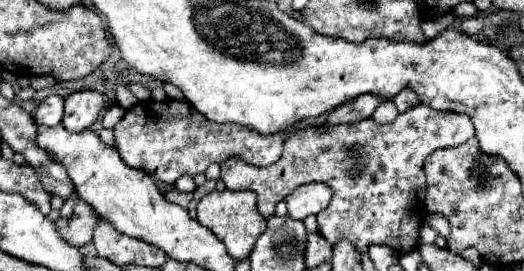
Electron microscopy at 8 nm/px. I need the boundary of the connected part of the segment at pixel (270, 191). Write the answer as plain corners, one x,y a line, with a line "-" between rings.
417,105
387,125
379,125
369,117
347,125
295,129
287,137
277,163
255,167
243,163
241,157
229,157
221,163
221,179
229,189
255,191
261,215
273,215
275,205
285,199
285,191
295,191
309,181
321,181
333,191
331,203
317,215
319,235
329,245
347,239
361,253
367,253
371,245
387,245
397,255
405,255
417,249
419,229
427,215
425,159
435,149
457,147
473,135
473,123
467,115

